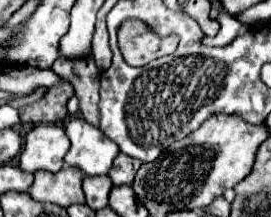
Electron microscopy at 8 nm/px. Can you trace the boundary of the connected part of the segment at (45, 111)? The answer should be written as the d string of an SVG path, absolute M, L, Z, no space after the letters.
M61 81L61 85L53 85L41 101L19 109L19 115L25 123L61 123L69 115L67 101L73 95L73 87Z

